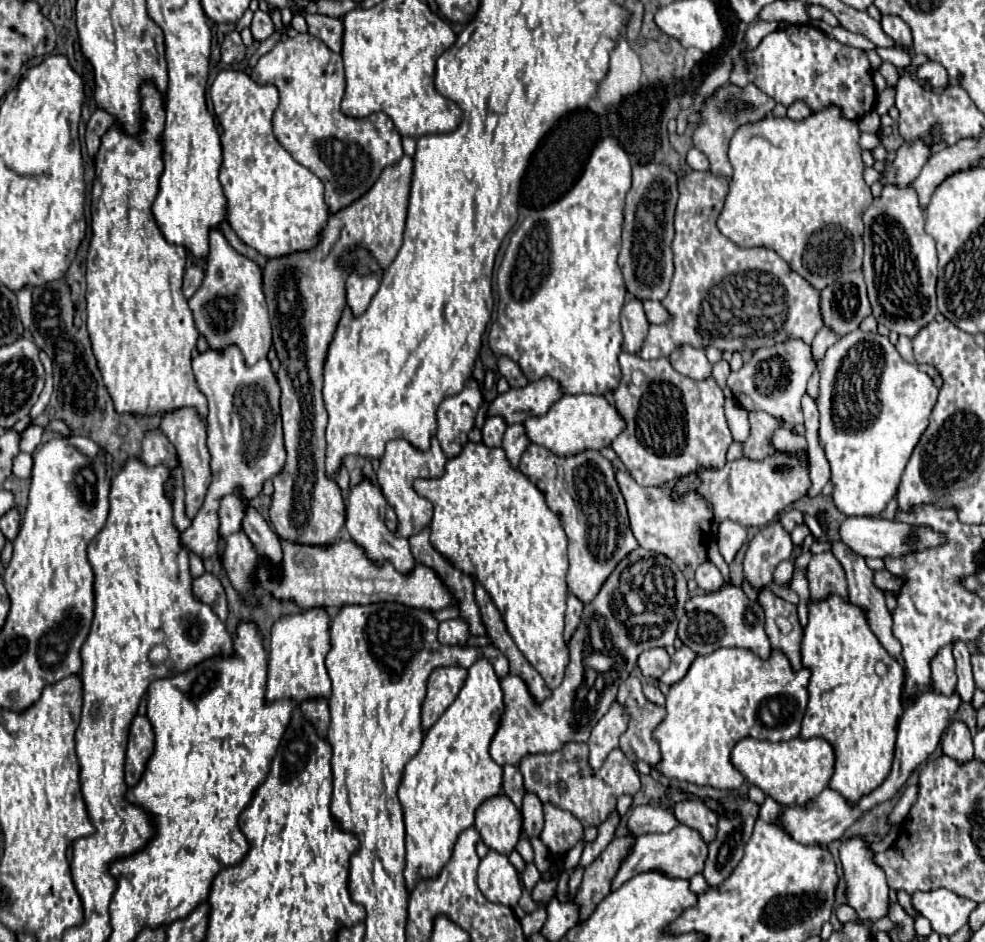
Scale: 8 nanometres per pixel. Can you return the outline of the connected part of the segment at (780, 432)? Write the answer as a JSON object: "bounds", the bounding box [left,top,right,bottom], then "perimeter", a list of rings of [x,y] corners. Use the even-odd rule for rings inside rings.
{"bounds":[773,427,807,451],"perimeter":[[[783,427],[783,429],[777,429],[777,433],[773,435],[773,445],[777,449],[787,449],[787,451],[801,451],[807,447],[807,439],[803,433],[795,435],[791,429]]]}

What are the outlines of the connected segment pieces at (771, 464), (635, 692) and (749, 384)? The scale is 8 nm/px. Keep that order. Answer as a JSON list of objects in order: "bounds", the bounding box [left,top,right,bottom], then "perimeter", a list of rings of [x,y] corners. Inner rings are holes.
[{"bounds":[699,453,811,527],"perimeter":[[[777,453],[765,461],[749,461],[741,457],[731,461],[731,465],[727,463],[723,469],[701,469],[699,479],[699,495],[711,505],[713,521],[721,523],[731,519],[743,527],[765,527],[811,487],[809,469],[801,465],[793,453]]]},{"bounds":[617,677,665,765],"perimeter":[[[627,677],[621,683],[617,701],[629,713],[629,727],[621,735],[623,753],[633,763],[641,759],[647,761],[649,765],[657,765],[661,761],[661,753],[659,743],[653,737],[653,731],[665,719],[665,707],[653,705],[651,701],[645,699],[637,677]]]},{"bounds":[727,339,817,423],"perimeter":[[[787,339],[773,347],[761,347],[753,357],[727,379],[735,399],[747,411],[765,411],[781,417],[785,423],[803,423],[801,397],[805,395],[807,381],[817,369],[817,359],[811,353],[811,345],[801,339]]]}]

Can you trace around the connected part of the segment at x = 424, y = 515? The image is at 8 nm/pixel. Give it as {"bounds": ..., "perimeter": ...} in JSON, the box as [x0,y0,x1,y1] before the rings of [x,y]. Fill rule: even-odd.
{"bounds":[377,437,447,537],"perimeter":[[[437,437],[431,439],[431,449],[429,451],[419,451],[417,447],[413,447],[405,439],[393,439],[393,441],[387,443],[387,449],[381,457],[381,465],[377,469],[377,481],[379,481],[379,487],[381,487],[387,503],[397,513],[397,519],[399,519],[397,535],[411,537],[411,535],[419,533],[425,525],[431,523],[431,517],[433,517],[433,513],[429,513],[431,501],[425,499],[425,497],[419,497],[415,493],[413,479],[417,479],[417,477],[441,477],[445,473],[445,463],[447,463],[447,457],[441,451],[441,445],[439,445]]]}

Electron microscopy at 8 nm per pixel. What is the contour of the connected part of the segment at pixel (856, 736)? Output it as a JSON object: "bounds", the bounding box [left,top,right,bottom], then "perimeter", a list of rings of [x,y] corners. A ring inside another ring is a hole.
{"bounds":[801,593,903,803],"perimeter":[[[831,593],[821,601],[809,601],[807,609],[809,609],[809,623],[805,627],[801,655],[803,655],[803,667],[811,669],[811,679],[809,679],[809,705],[801,725],[801,737],[803,739],[823,737],[831,743],[837,759],[835,759],[835,773],[831,777],[829,787],[839,791],[847,801],[855,803],[859,797],[867,795],[877,785],[881,785],[891,771],[897,723],[903,715],[901,709],[903,673],[899,661],[885,651],[885,647],[871,631],[863,607],[857,607],[849,599]],[[879,659],[885,661],[887,665],[887,673],[883,677],[875,673],[875,663]]]}

